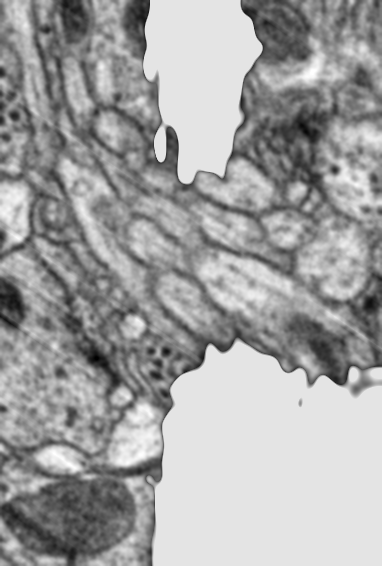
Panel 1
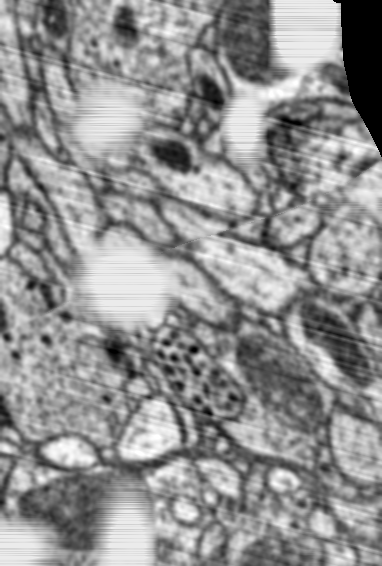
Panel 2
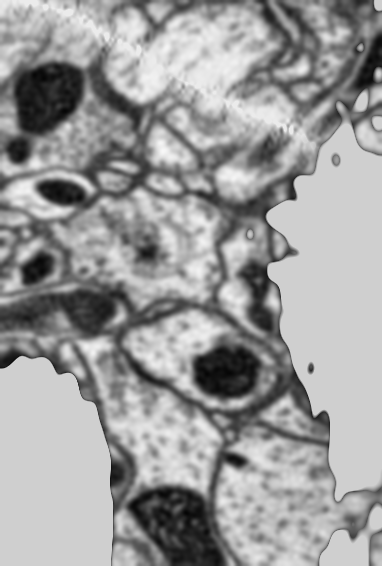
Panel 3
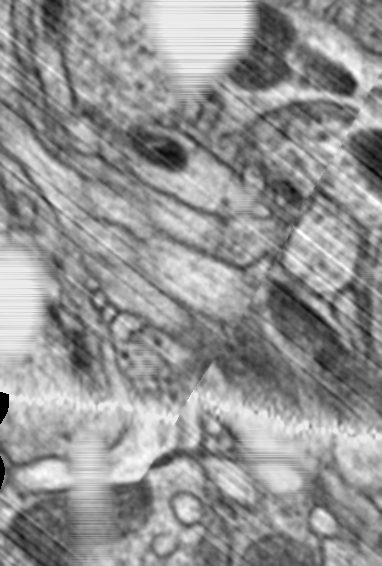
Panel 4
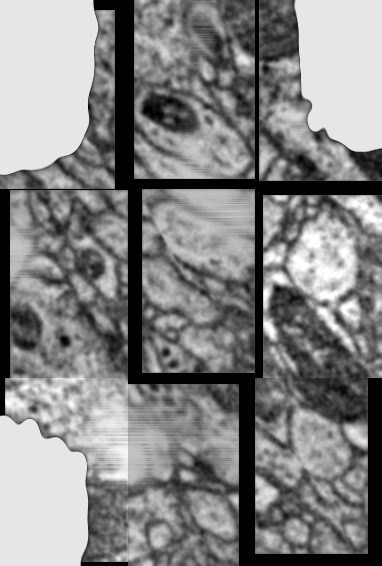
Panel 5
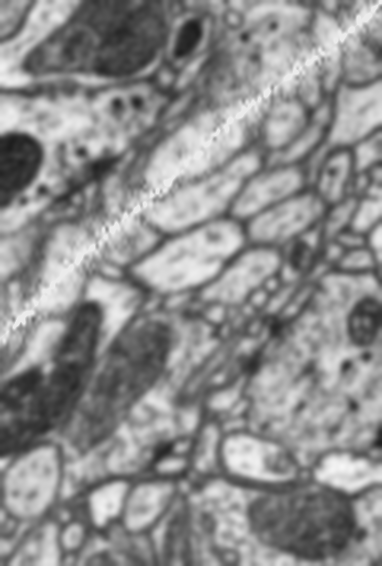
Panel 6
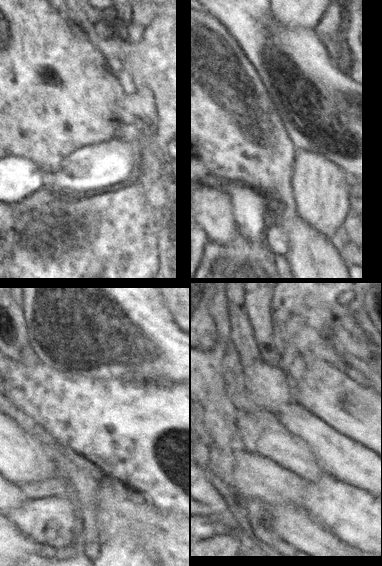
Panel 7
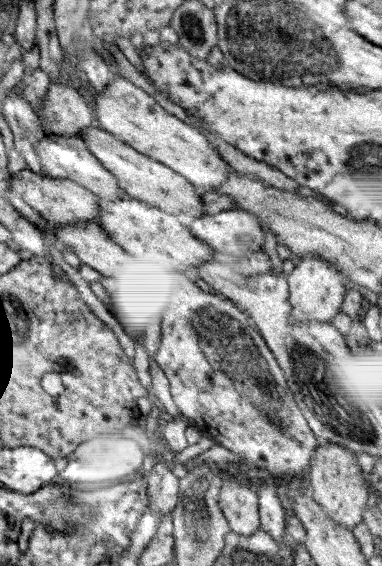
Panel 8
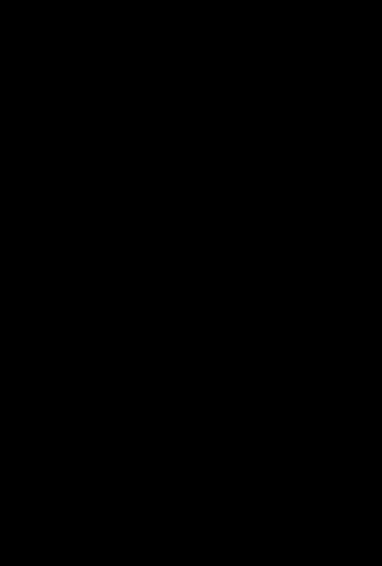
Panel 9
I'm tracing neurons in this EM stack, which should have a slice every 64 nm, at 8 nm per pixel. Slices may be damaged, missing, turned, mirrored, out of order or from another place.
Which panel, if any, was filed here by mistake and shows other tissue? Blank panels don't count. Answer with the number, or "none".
3

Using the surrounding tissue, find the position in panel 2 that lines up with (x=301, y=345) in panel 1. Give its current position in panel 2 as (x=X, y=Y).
(x=317, y=337)

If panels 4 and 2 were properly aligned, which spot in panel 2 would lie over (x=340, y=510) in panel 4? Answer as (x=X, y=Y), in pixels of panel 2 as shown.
(x=337, y=511)

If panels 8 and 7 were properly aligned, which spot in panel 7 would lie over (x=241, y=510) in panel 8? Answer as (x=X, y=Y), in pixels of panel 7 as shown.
(x=221, y=221)

